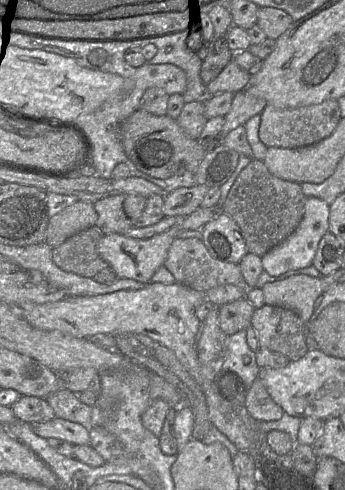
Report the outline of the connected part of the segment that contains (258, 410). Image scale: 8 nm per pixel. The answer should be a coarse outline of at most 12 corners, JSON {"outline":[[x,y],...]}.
{"outline":[[262,379],[252,383],[245,401],[256,420],[279,420],[284,410]]}

